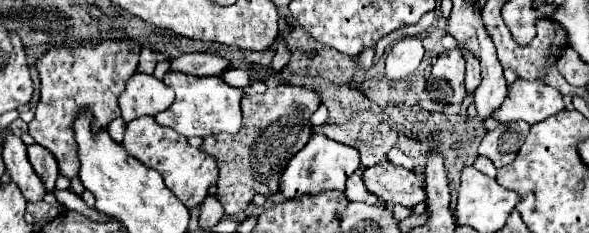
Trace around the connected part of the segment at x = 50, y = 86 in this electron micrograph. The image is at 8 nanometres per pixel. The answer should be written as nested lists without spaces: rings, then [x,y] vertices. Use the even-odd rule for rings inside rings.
[[[109,40],[79,48],[51,48],[37,62],[41,74],[41,100],[35,110],[35,120],[29,124],[29,134],[57,158],[63,176],[73,178],[79,172],[75,138],[71,136],[71,116],[75,116],[81,106],[89,106],[95,116],[95,128],[107,128],[109,122],[121,116],[119,94],[125,82],[135,74],[139,52],[141,48],[133,42]]]

